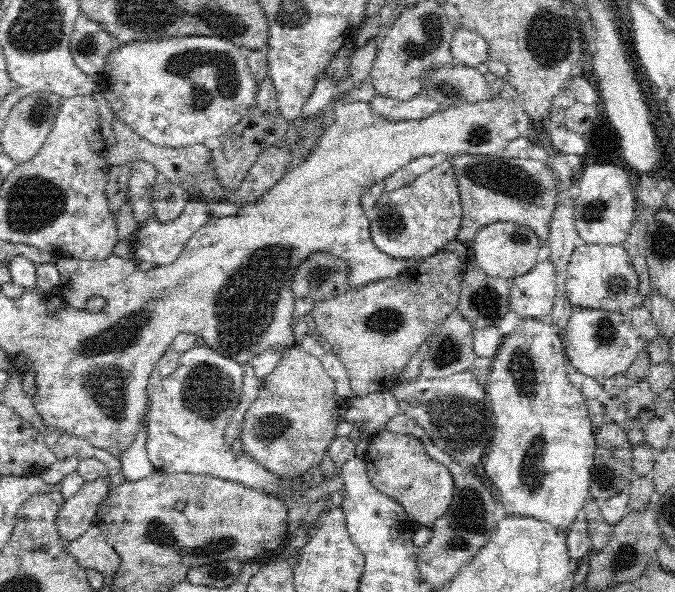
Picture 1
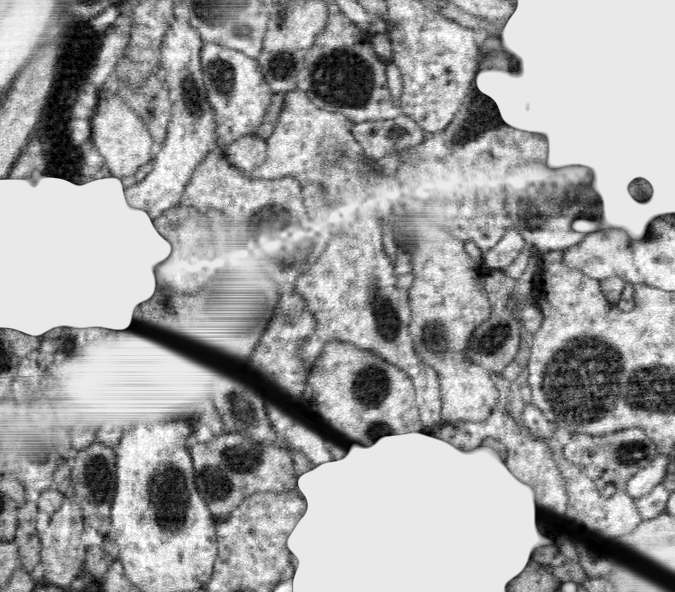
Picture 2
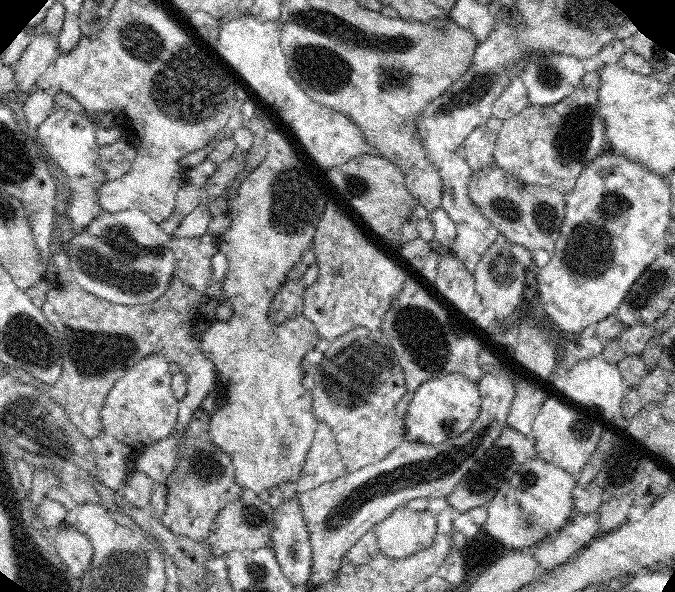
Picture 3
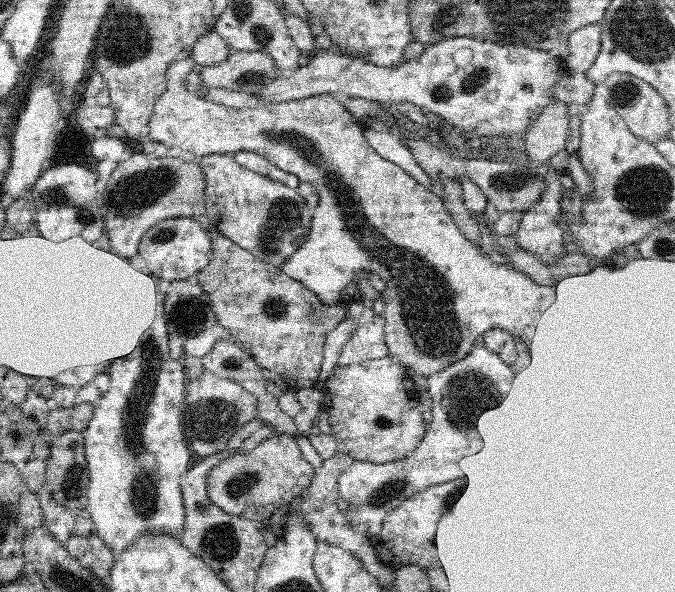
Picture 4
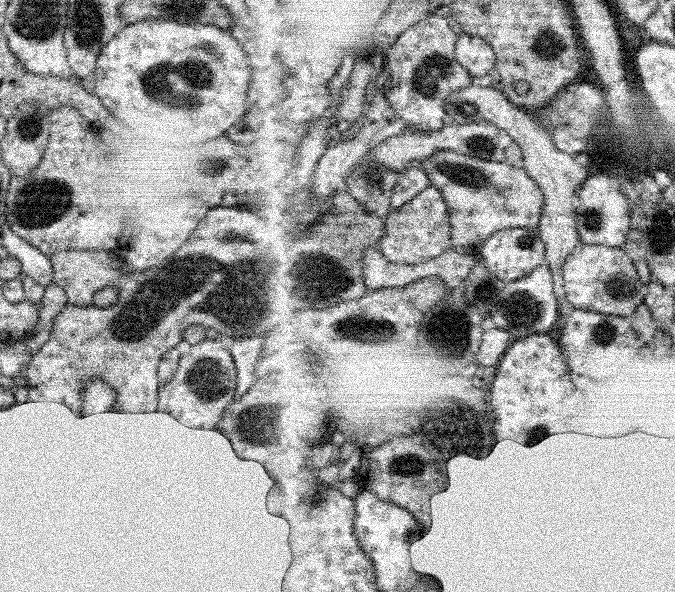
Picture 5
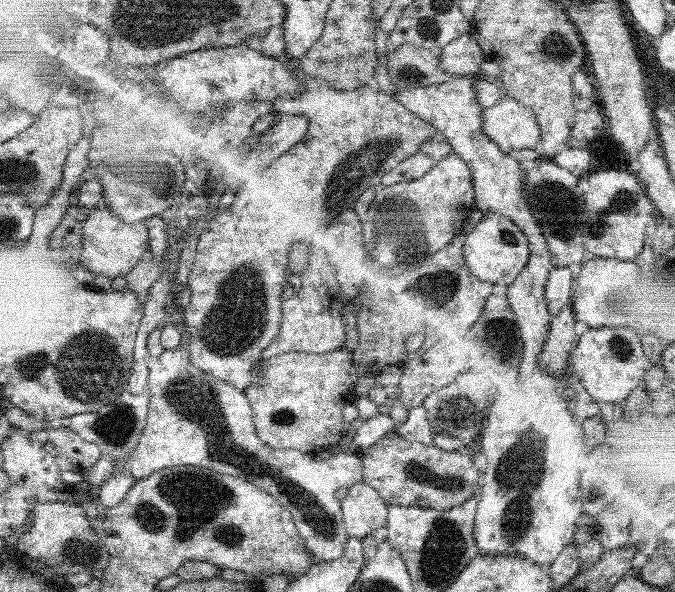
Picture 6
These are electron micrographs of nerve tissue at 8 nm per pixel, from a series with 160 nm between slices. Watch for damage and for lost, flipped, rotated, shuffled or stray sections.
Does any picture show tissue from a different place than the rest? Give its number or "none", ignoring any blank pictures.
none

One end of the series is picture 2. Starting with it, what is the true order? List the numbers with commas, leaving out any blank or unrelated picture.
2, 3, 6, 4, 1, 5

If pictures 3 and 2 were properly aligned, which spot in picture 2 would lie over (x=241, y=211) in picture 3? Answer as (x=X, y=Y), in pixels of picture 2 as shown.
(x=475, y=293)

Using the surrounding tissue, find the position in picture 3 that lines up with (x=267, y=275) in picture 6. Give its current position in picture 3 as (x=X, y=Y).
(x=296, y=253)

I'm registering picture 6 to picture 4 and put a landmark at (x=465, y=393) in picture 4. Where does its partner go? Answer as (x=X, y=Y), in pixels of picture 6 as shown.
(x=202, y=388)

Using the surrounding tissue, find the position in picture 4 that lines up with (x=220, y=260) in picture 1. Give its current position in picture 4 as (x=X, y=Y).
(x=454, y=260)

